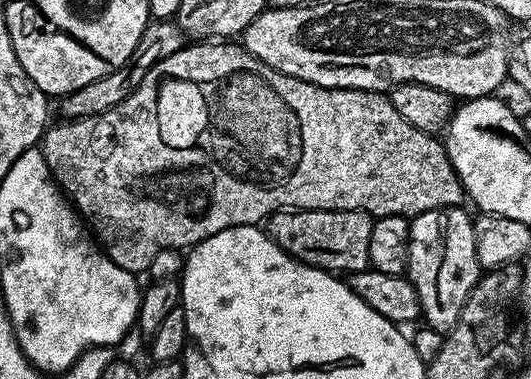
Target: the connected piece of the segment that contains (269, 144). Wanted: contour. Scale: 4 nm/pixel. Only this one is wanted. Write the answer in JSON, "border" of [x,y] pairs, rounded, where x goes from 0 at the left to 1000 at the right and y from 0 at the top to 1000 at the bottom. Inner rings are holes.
{"border":[[[443,111],[354,113],[341,132],[333,132],[333,142],[318,142],[318,153],[290,169],[273,195],[273,206],[266,206],[266,227],[250,237],[250,248],[243,248],[235,269],[181,306],[164,306],[158,317],[121,314],[117,325],[98,325],[83,346],[77,372],[77,398],[96,464],[122,509],[143,562],[160,583],[162,599],[175,615],[177,631],[190,646],[202,678],[220,702],[228,702],[228,712],[243,712],[256,723],[275,720],[299,662],[313,654],[358,657],[416,607],[431,607],[456,591],[486,594],[527,554],[633,549],[689,559],[701,575],[780,575],[808,554],[870,541],[876,528],[872,485],[846,427],[836,372],[795,348],[783,332],[774,332],[748,296],[734,251],[719,240],[697,243],[678,232],[606,232],[589,216],[539,201],[514,174],[476,153]]]}

